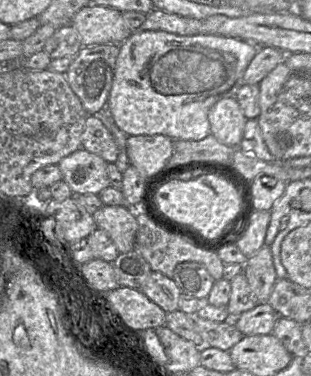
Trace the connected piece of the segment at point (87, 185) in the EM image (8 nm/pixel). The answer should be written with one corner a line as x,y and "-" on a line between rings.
83,148
64,157
58,166
62,172
62,179
74,195
98,195
100,191
109,187
108,162

